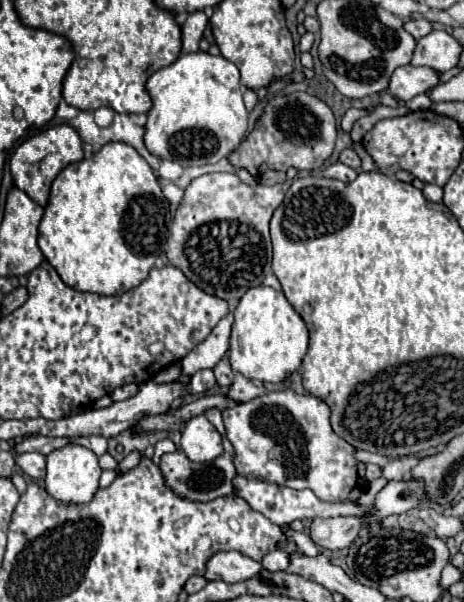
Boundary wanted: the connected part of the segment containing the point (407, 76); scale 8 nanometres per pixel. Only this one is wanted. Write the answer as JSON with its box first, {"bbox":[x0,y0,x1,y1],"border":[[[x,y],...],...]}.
{"bbox":[389,66,439,100],"border":[[[401,66],[393,72],[389,94],[401,100],[411,100],[417,94],[425,94],[439,84],[439,74],[427,66]]]}

